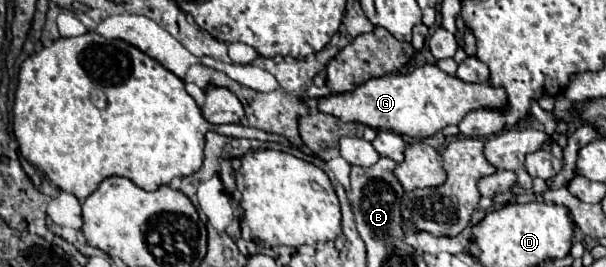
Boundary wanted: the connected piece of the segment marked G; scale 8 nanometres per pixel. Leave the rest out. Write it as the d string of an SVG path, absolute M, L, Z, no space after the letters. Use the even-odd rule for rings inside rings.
M424 64L410 74L386 74L372 78L354 92L328 94L318 98L318 110L332 114L344 122L368 124L374 130L394 130L410 138L428 138L450 124L458 124L470 110L500 108L506 104L502 88L490 84L466 84L460 78L448 76L438 66Z

